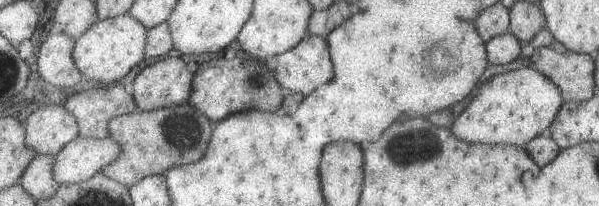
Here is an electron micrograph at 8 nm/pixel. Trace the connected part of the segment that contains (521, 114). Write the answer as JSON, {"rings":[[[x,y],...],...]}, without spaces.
{"rings":[[[531,66],[488,78],[476,90],[476,95],[464,110],[452,120],[452,134],[464,142],[486,142],[487,145],[514,145],[523,147],[538,135],[547,134],[550,123],[562,106],[561,92],[546,76]]]}

